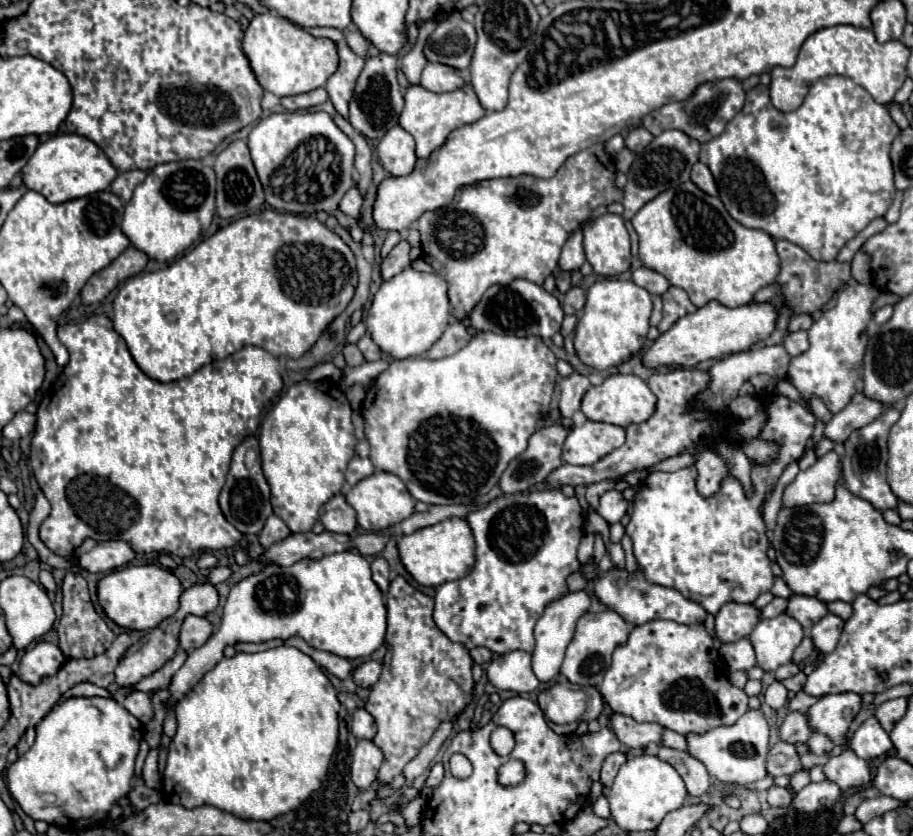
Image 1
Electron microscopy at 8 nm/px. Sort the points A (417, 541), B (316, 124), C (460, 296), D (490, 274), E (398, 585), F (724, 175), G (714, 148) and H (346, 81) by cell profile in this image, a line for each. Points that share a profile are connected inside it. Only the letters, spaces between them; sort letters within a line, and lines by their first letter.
A
B
C D
E
F G
H

